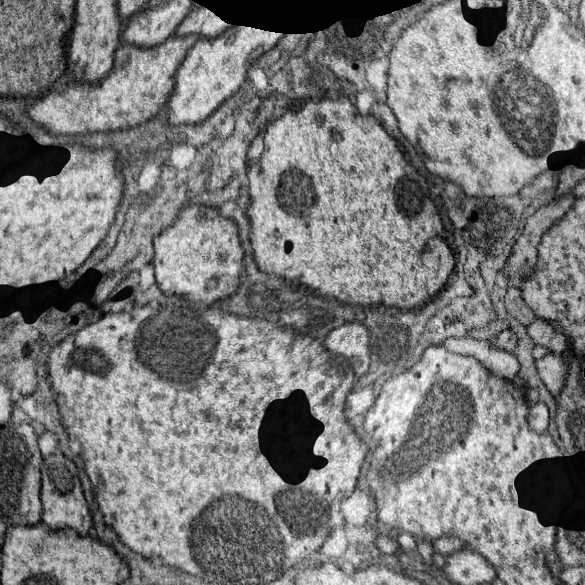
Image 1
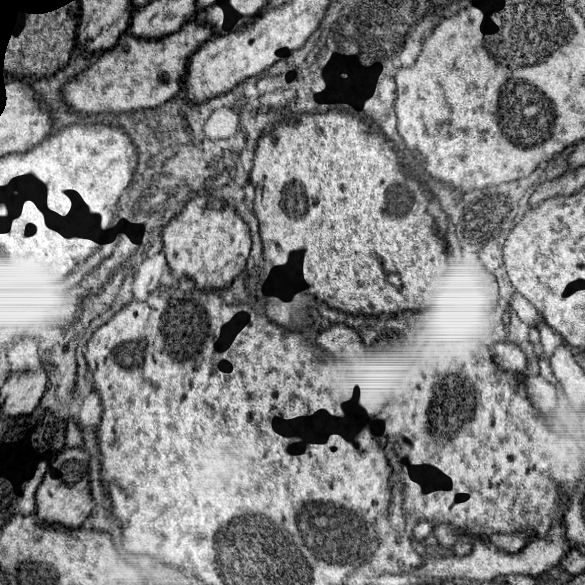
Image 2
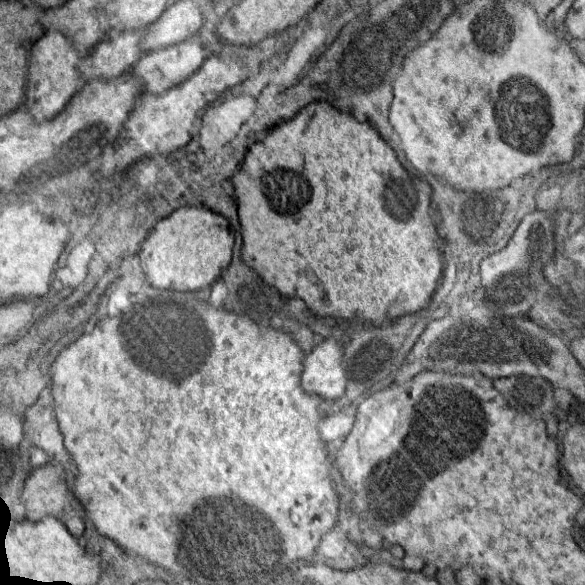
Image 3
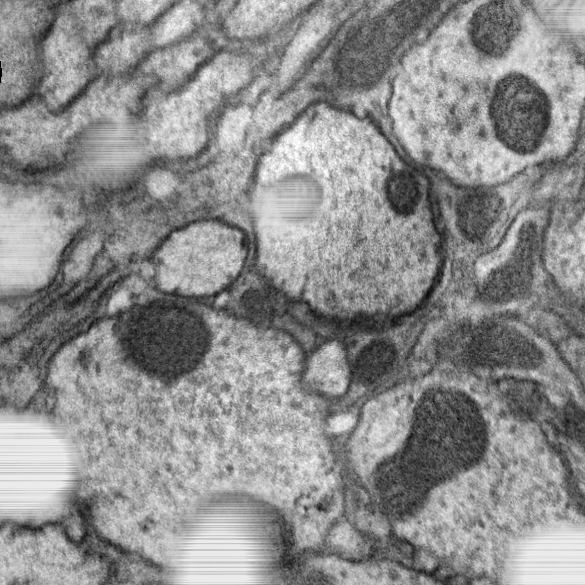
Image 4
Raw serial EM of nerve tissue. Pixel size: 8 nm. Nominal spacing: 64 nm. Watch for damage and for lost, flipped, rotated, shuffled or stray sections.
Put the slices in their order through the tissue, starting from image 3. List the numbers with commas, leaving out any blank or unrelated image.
3, 4, 1, 2

